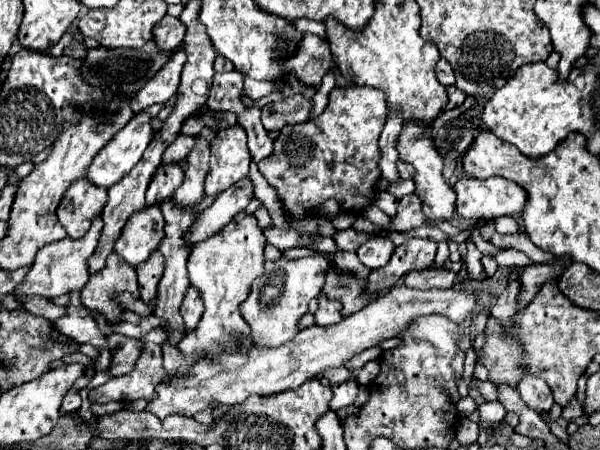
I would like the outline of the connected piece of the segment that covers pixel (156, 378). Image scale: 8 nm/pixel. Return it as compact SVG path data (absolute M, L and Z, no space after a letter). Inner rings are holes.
M156 329L142 337L144 353L136 361L132 373L122 377L112 377L108 383L90 391L90 403L108 403L108 401L152 401L156 397L154 387L158 383L170 381L168 373L162 367L162 343L166 339L164 329Z

